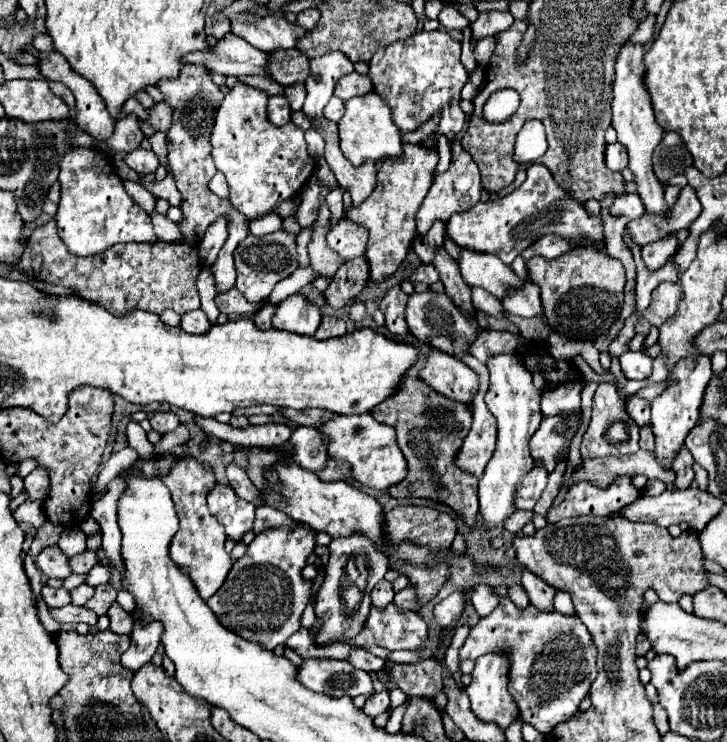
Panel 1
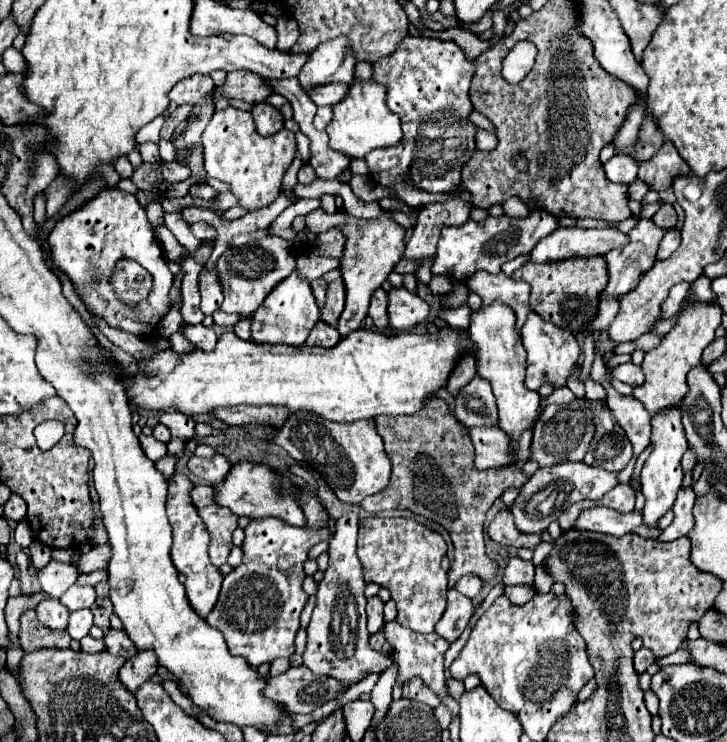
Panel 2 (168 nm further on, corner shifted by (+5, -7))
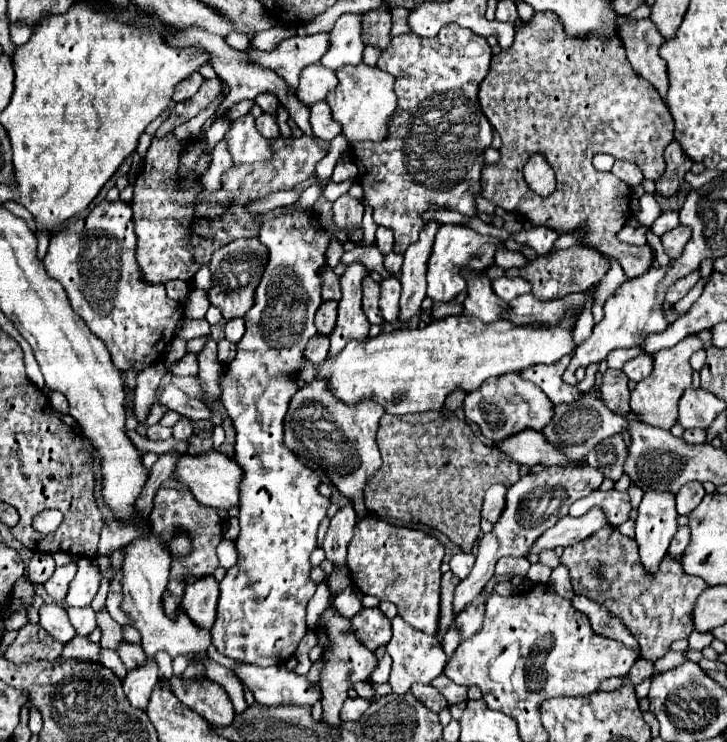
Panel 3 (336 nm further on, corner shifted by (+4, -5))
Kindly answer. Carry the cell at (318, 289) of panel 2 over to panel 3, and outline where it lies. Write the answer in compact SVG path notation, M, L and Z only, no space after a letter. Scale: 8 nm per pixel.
M325 265L323 269L323 299L341 299L341 289L339 289L339 277L333 273L333 269L329 265Z

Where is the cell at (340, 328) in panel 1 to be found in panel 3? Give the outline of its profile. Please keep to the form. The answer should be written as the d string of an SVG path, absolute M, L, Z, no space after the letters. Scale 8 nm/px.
M315 335L311 337L311 341L305 347L305 357L313 363L321 363L323 359L327 359L329 353L329 337L327 335Z

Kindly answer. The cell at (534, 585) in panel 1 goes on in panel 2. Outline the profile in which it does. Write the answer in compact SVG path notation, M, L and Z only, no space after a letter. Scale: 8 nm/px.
M512 557L502 573L504 585L532 585L534 583L534 565L520 557Z

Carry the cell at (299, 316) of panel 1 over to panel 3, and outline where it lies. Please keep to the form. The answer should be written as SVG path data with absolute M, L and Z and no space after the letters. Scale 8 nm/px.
M295 211L293 215L263 223L259 231L259 241L269 247L269 263L261 277L259 289L255 291L255 305L245 315L247 331L237 343L235 359L227 365L227 381L221 395L221 401L237 431L235 461L243 467L239 503L241 533L235 541L239 561L235 567L227 569L225 579L219 583L221 595L217 619L211 627L211 637L215 649L225 657L233 657L259 667L269 667L293 657L299 641L307 631L305 607L315 593L315 583L311 583L309 579L309 555L319 545L317 529L331 505L331 499L319 495L317 491L319 477L315 475L315 471L305 467L283 443L283 417L287 413L291 397L299 389L299 385L293 381L293 373L301 369L303 349L309 337L317 333L313 317L323 303L319 273L325 265L325 249L329 245L329 237L319 225L317 217L313 217L311 213Z

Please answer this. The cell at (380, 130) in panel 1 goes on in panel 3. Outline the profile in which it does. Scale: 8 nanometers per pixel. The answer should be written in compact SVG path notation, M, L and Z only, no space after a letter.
M359 63L357 67L343 67L337 71L339 85L327 95L327 103L331 107L333 119L341 125L341 133L349 143L373 141L379 143L387 137L389 119L397 109L397 95L393 91L393 75Z

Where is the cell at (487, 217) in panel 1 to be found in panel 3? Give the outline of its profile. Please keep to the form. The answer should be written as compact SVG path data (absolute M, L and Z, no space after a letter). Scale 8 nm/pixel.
M441 225L435 237L433 253L429 259L429 271L427 271L427 297L433 301L451 301L461 291L467 289L467 279L461 277L461 271L465 267L483 271L495 263L495 251L497 247L505 247L505 241L491 235L481 235L465 225Z

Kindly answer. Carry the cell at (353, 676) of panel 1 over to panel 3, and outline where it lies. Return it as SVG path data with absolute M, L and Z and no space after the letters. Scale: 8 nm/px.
M241 665L235 675L245 687L255 693L259 705L307 705L313 707L321 701L317 683L311 683L305 675L287 671L285 665L255 667Z

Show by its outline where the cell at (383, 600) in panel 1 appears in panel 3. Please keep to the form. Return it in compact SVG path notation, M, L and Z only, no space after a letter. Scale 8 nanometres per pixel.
M379 607L361 609L351 619L351 629L371 651L375 651L379 645L387 645L391 639L391 621Z

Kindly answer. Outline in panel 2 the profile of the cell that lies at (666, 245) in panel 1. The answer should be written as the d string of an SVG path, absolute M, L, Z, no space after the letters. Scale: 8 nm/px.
M668 229L666 235L664 235L664 239L662 239L662 243L660 243L658 259L664 259L664 257L668 257L670 253L674 253L674 251L678 249L678 245L680 245L680 231Z

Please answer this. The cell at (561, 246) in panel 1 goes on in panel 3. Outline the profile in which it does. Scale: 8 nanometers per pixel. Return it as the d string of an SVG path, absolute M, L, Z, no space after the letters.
M623 227L619 233L617 233L617 237L619 237L619 241L623 241L623 243L627 243L627 245L645 245L647 243L647 239L645 239L645 227Z

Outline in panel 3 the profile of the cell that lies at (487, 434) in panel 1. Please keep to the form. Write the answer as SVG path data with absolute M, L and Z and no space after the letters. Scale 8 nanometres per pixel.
M523 429L523 433L515 433L515 437L507 437L507 441L495 441L495 447L509 459L521 465L569 465L573 463L557 447L545 441L541 433L535 429Z

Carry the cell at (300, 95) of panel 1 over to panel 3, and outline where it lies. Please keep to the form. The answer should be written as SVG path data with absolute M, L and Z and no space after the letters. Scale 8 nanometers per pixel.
M263 93L263 95L259 95L257 99L255 99L255 103L265 111L265 113L277 113L277 109L279 109L279 99L273 95L273 93Z

